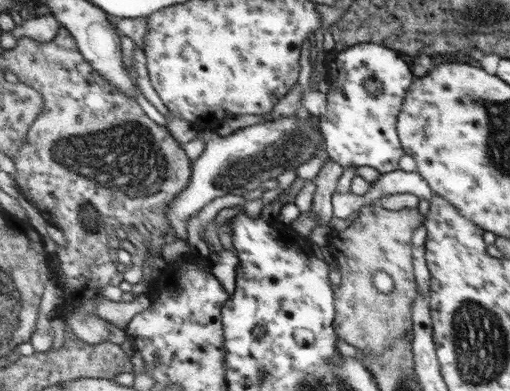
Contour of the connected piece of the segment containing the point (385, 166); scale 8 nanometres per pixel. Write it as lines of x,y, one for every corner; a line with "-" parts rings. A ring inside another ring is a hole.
368,42
328,54
324,62
327,68
324,84
328,86
328,92
319,124
331,161
338,162
343,168
369,166
380,173
398,169
400,158
406,152
398,136
396,121
408,87
416,77
402,58
402,54
396,54
390,48
-
368,77
380,79
380,94
372,96
366,92
364,79

